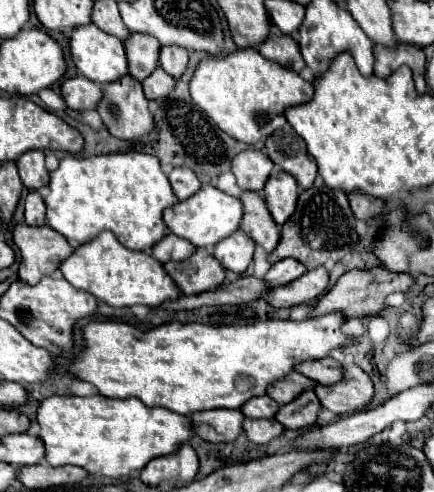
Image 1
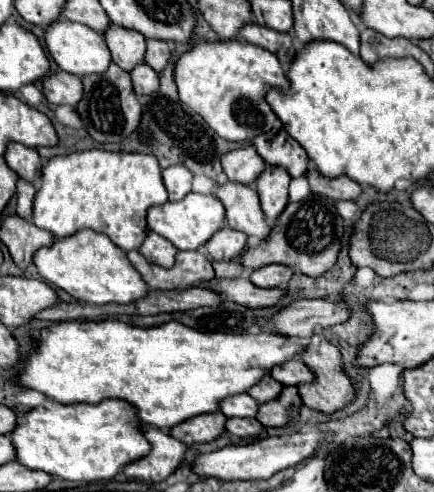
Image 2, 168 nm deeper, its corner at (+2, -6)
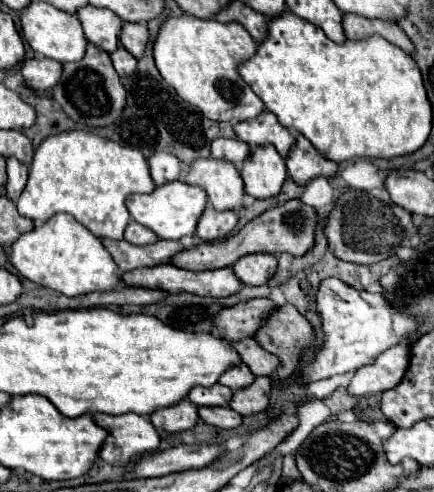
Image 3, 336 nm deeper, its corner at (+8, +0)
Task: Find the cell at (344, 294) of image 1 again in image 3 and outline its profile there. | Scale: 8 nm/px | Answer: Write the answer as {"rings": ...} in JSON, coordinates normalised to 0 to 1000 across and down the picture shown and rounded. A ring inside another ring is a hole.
{"rings":[[[585,606],[567,614],[548,614],[539,622],[521,622],[488,646],[493,667],[512,671],[507,687],[525,695],[544,695],[558,687],[581,687],[613,646],[618,630],[627,630],[631,614],[618,606]]]}

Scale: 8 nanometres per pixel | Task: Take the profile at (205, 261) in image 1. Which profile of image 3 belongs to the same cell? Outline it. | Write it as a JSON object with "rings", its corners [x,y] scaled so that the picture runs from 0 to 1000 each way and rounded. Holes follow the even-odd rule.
{"rings":[[[235,484],[235,496],[253,512],[263,533],[272,537],[276,553],[382,537],[406,512],[419,508],[419,496],[401,492],[401,488],[364,488],[341,500],[313,500],[290,488]]]}

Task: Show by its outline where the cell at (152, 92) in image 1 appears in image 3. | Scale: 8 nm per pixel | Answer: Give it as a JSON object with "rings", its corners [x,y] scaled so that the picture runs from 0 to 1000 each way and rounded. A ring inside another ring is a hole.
{"rings":[[[272,93],[258,110],[253,110],[258,134],[272,146],[272,154],[295,154],[313,142],[313,118],[304,110],[295,110],[295,102],[286,102],[281,93]]]}

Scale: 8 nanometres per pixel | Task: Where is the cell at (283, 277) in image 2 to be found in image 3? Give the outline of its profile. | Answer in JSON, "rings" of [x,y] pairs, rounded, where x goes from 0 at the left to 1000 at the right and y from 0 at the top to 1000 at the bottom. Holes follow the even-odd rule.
{"rings":[[[567,516],[535,537],[535,549],[558,577],[599,581],[636,553],[636,537],[641,528],[631,516]]]}

